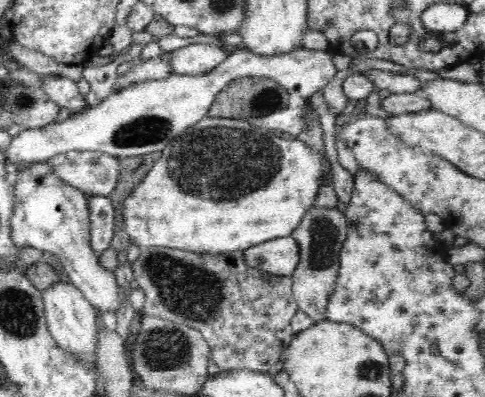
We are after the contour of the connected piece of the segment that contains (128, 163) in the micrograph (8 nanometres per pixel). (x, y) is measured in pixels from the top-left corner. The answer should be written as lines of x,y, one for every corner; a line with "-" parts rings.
160,151
138,155
137,157
117,157
119,160
119,178
115,190
110,194
115,210
114,237
125,234
122,214
123,202
131,196
135,187
141,185
149,169
155,165
156,161
159,161
160,157

